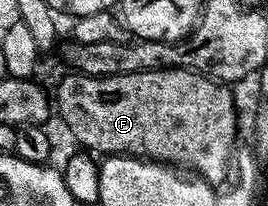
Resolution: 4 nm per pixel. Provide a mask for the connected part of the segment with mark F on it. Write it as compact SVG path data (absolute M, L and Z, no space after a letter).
M155 69L149 73L131 73L117 77L88 77L84 73L69 72L69 77L60 81L60 86L54 93L54 109L66 121L67 126L74 133L74 139L80 147L96 155L127 155L129 157L142 157L149 161L158 161L165 165L179 167L184 171L191 171L195 176L204 178L209 183L217 183L228 173L228 164L233 164L232 148L236 145L236 105L227 93L221 82L210 77L203 77L201 73L193 73L190 69Z

